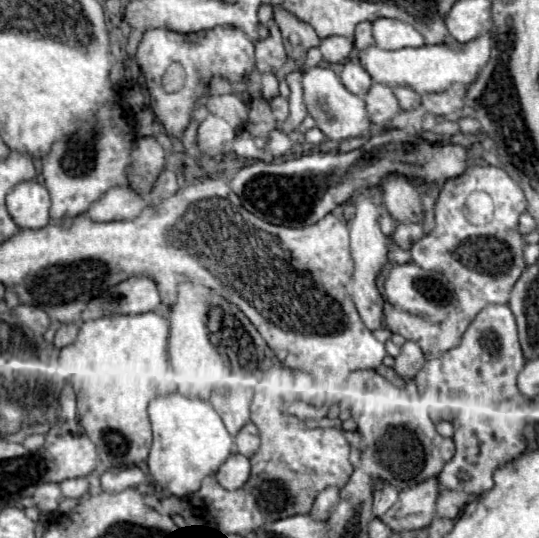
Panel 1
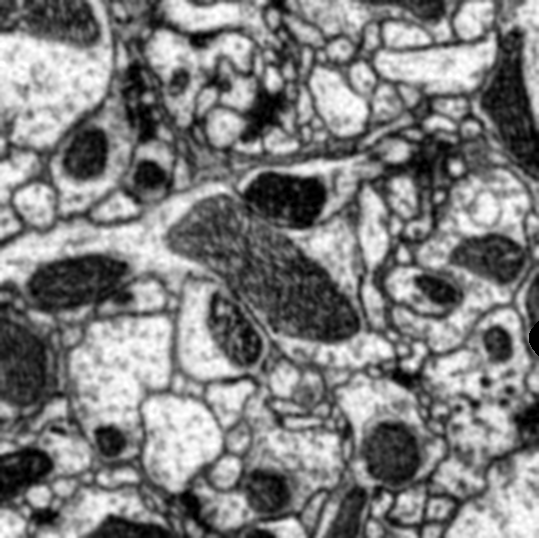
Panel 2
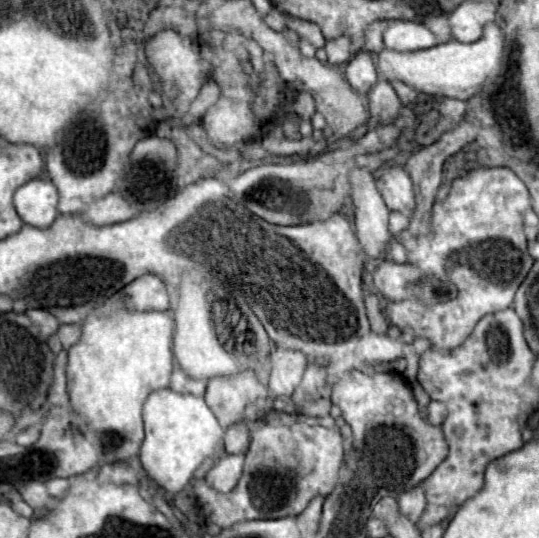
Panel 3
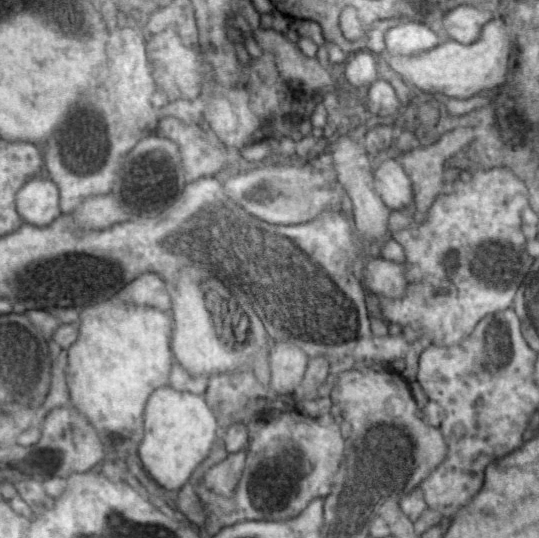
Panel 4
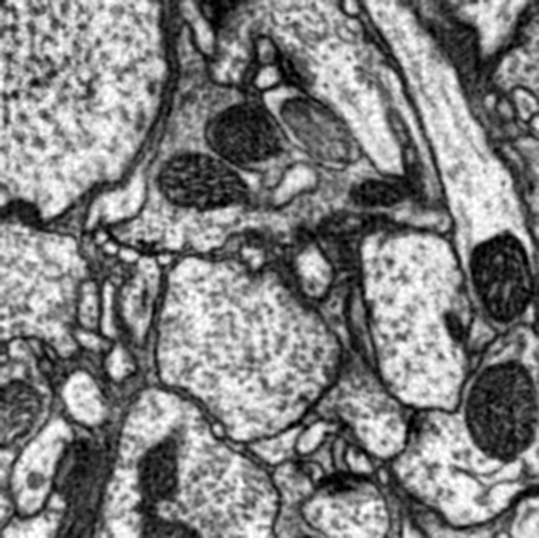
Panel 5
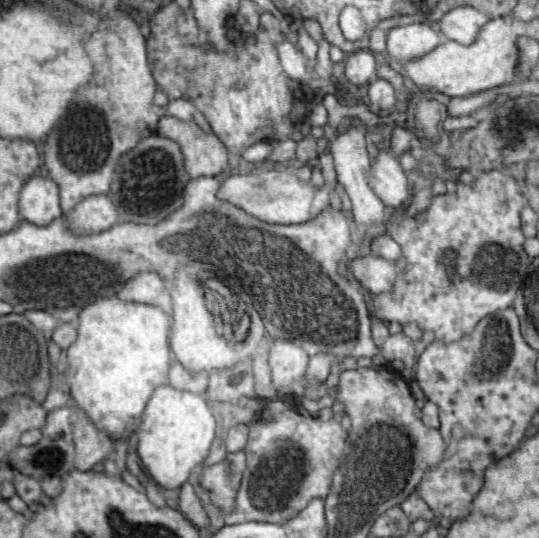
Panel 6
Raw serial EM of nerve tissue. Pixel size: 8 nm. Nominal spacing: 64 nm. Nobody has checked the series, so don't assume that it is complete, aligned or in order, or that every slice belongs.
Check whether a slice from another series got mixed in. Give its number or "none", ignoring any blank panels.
5

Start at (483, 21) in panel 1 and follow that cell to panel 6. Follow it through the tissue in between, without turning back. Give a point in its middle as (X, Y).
(462, 24)

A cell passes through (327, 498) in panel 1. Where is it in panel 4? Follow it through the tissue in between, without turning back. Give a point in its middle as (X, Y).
(309, 526)

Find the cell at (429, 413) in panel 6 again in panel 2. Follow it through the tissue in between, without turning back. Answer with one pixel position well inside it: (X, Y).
(440, 412)

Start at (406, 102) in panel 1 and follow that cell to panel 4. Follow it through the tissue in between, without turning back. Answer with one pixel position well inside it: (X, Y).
(400, 86)

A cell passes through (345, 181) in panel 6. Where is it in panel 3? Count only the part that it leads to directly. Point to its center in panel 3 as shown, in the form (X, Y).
(372, 213)

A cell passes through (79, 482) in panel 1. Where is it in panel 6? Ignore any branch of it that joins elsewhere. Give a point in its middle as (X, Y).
(52, 486)

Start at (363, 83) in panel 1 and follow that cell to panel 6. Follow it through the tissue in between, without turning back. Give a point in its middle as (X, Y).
(360, 67)

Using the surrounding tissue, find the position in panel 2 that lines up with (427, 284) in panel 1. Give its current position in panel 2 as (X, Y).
(434, 285)

